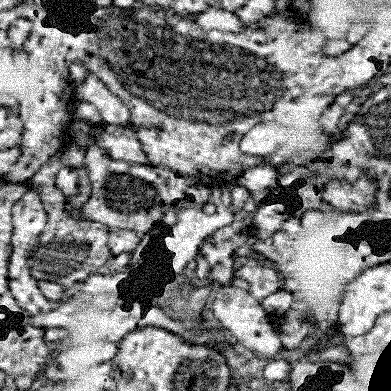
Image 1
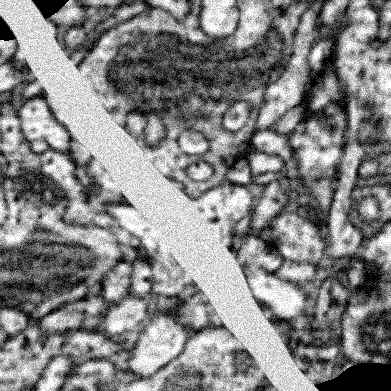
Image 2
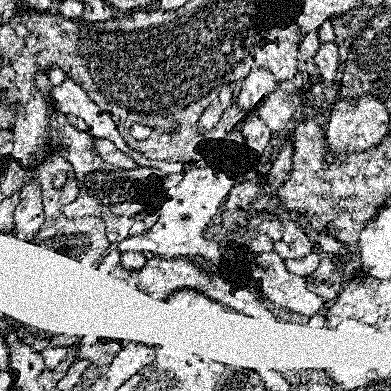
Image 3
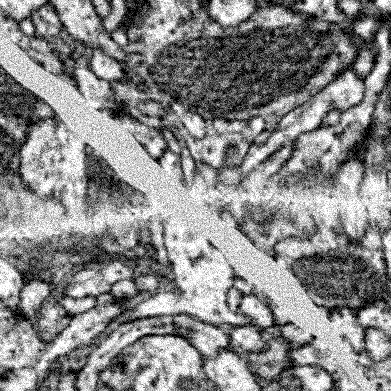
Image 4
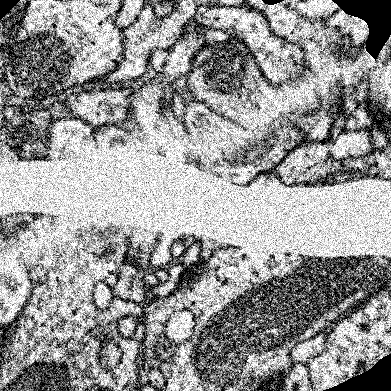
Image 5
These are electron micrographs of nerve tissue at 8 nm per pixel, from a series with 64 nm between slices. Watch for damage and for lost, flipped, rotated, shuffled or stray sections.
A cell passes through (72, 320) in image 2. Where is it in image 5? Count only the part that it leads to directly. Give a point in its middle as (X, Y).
(212, 35)

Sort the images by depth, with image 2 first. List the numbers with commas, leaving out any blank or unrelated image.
2, 4, 3, 1, 5

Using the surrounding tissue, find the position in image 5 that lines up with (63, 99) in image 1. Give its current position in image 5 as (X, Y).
(385, 110)

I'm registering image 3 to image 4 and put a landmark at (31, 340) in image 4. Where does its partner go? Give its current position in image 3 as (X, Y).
(344, 296)

